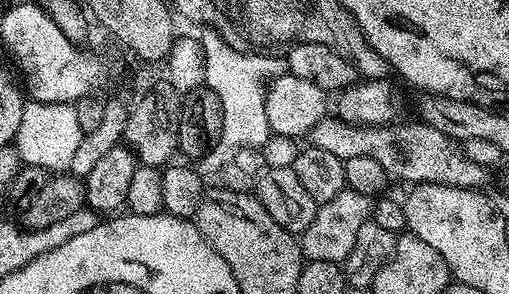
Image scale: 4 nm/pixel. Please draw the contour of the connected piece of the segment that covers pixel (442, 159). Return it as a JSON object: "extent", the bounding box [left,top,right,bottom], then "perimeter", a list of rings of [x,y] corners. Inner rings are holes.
{"extent":[309,117,488,189],"perimeter":[[[338,117],[323,118],[312,127],[309,134],[310,146],[326,149],[338,159],[349,157],[373,157],[373,161],[381,161],[388,176],[392,180],[404,179],[407,185],[432,183],[433,185],[449,185],[457,189],[486,188],[488,168],[473,161],[466,153],[462,142],[450,139],[445,133],[433,129],[427,122],[403,123],[396,121],[390,125],[364,127],[346,123]]]}

